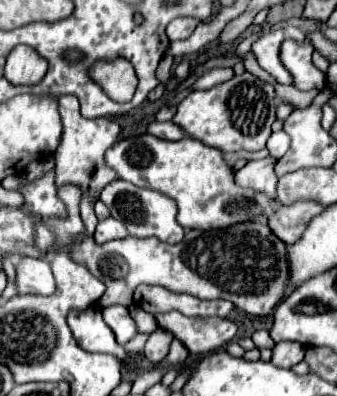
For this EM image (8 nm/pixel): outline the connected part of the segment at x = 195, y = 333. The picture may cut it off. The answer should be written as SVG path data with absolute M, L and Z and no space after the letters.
M178 310L156 314L158 324L170 330L188 350L190 356L210 354L226 346L236 336L236 324L226 318L188 318Z

